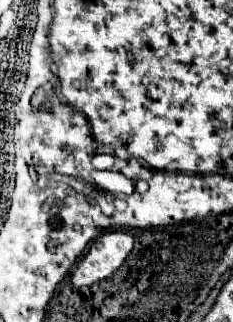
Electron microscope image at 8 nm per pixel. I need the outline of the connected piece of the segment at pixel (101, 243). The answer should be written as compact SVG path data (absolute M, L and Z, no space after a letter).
M125 230L99 236L71 274L73 286L91 286L113 276L133 250L133 236Z

